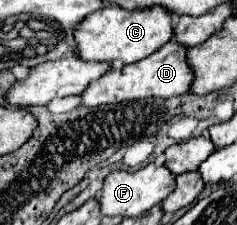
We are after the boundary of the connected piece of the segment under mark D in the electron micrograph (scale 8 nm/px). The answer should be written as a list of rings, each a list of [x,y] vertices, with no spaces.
[[[167,42],[167,46],[159,48],[155,54],[135,62],[127,64],[121,70],[111,68],[107,70],[101,78],[93,80],[87,90],[81,92],[79,96],[79,106],[85,108],[95,108],[95,106],[105,106],[105,104],[117,104],[125,100],[137,100],[137,98],[147,98],[147,96],[159,96],[159,98],[171,98],[179,94],[187,94],[191,88],[191,70],[185,62],[185,46],[179,46],[177,42]]]

